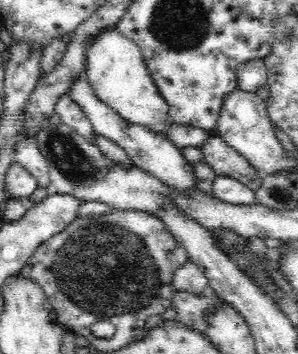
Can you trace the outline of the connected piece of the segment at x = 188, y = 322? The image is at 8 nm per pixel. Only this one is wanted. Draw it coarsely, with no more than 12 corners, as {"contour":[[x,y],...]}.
{"contour":[[174,292],[175,320],[205,334],[205,315],[220,297]]}

